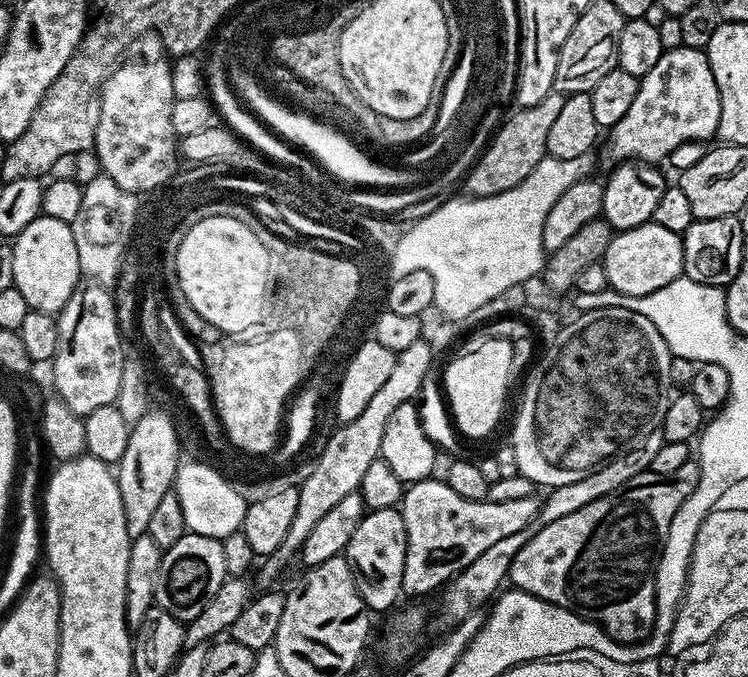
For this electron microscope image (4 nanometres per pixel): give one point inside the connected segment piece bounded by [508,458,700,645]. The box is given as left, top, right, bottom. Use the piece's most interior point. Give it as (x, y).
(601, 563)

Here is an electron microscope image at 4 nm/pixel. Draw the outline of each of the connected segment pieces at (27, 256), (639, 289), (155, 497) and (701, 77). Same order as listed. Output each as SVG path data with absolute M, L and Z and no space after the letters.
M41 214L11 241L14 250L14 287L26 298L33 312L58 314L70 294L82 283L78 246L74 246L72 225Z
M646 223L625 232L616 232L602 261L608 287L621 296L645 296L670 286L684 276L684 241L681 233L666 230L666 226Z
M149 410L137 424L132 425L126 454L122 454L114 475L122 494L122 506L126 510L126 530L134 538L147 533L150 517L154 515L158 501L167 492L173 491L176 483L176 469L181 463L176 428L166 413Z
M670 48L664 51L662 58L650 69L650 74L639 77L638 94L634 94L634 103L630 111L610 129L612 136L608 140L608 156L612 162L643 162L659 165L660 160L667 161L673 152L692 146L695 140L708 140L716 136L720 121L720 95L718 82L710 70L707 51L699 48Z

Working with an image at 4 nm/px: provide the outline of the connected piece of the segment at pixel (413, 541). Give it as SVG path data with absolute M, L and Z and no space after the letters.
M429 478L418 480L407 485L400 513L406 522L406 566L402 570L401 593L407 596L424 596L427 592L443 589L453 576L457 576L478 554L482 554L494 542L518 534L518 530L532 528L537 514L540 513L541 501L535 495L516 498L511 502L490 502L488 499L467 501L445 483L443 479Z

